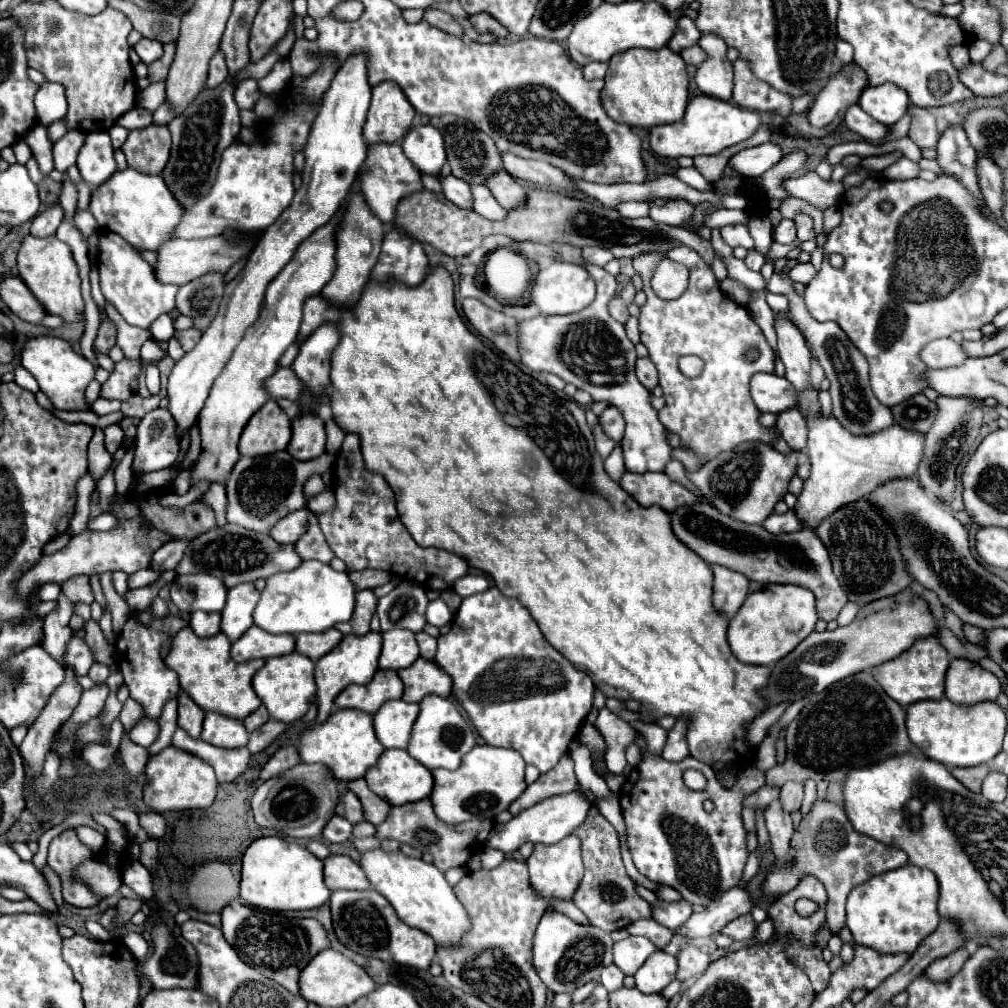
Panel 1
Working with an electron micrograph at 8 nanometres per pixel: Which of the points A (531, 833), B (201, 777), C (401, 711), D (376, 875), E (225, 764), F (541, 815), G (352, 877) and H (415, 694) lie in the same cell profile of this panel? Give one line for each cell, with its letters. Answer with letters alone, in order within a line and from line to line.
A F
B
C
D
E
G
H

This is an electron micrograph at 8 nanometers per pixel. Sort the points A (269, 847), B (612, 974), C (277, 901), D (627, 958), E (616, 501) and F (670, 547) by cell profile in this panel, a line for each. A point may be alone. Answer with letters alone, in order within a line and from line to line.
A C
B
D
E F

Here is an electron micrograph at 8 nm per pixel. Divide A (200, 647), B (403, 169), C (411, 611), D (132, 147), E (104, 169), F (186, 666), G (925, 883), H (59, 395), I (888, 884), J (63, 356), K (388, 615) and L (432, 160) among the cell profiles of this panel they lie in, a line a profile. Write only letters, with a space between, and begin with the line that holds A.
A F
B
C K
D
E
G I
H J
L

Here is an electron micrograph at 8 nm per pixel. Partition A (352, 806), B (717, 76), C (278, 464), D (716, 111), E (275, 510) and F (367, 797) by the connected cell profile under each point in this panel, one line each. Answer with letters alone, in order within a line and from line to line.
A
B
C E
D
F

